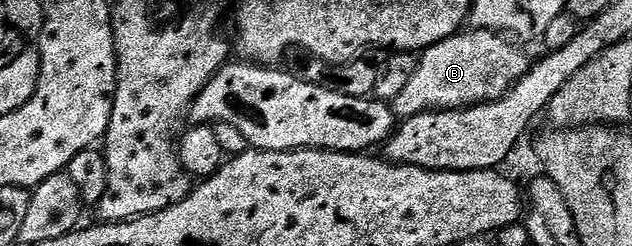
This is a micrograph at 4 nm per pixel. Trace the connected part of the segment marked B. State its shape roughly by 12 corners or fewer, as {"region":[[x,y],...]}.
{"region":[[496,30],[420,51],[398,119],[494,102],[531,58]]}

